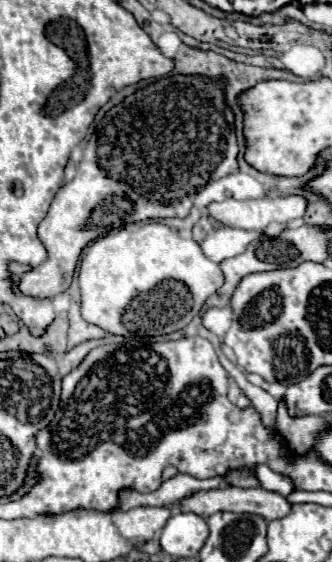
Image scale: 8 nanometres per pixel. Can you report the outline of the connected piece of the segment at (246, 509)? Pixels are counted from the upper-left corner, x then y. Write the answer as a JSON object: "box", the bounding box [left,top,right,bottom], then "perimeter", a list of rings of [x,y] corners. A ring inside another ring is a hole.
{"box":[180,486,292,522],"perimeter":[[[228,486],[224,490],[196,492],[190,498],[182,500],[180,504],[184,506],[184,510],[194,512],[198,516],[210,516],[220,510],[226,510],[238,514],[256,514],[268,522],[284,518],[292,508],[286,496],[278,492],[270,492],[264,488],[236,488],[236,486]]]}

